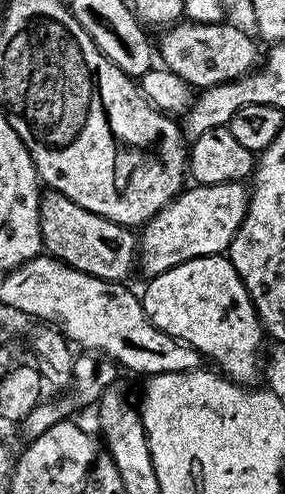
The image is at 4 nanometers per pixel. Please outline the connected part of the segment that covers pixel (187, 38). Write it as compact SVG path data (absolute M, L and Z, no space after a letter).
M178 21L168 29L162 30L160 32L161 35L161 43L159 39L159 59L161 59L164 66L171 72L175 73L179 77L183 77L183 81L187 81L189 86L194 89L204 89L207 87L214 87L215 85L219 85L220 83L226 83L227 81L231 81L232 79L238 79L241 75L248 75L250 71L254 70L258 66L259 63L259 55L257 59L257 47L253 44L254 36L247 32L241 32L234 25L231 25L229 22L220 21L218 23L194 23L190 21Z

